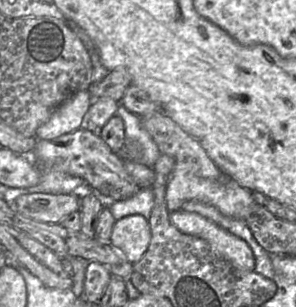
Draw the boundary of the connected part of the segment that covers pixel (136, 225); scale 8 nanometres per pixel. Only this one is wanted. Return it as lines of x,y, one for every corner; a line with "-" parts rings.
135,214
114,222
109,242
133,264
146,252
150,238
148,219

